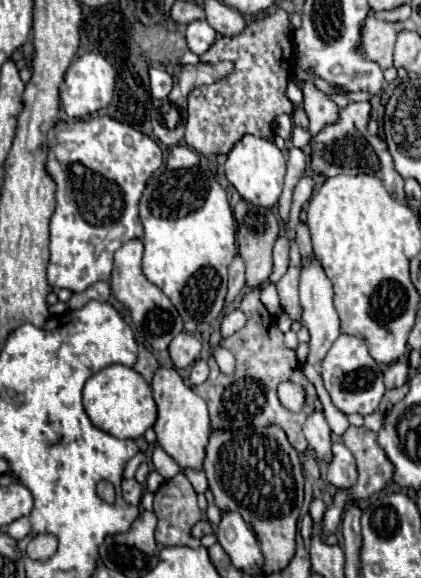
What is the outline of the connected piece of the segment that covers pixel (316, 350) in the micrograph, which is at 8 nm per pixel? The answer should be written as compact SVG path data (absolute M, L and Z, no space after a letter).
M310 256L308 262L300 260L300 304L302 304L302 322L310 330L310 354L308 364L318 364L326 352L330 350L330 344L340 336L340 320L338 312L334 308L334 290L324 274L322 266L318 264L316 256Z

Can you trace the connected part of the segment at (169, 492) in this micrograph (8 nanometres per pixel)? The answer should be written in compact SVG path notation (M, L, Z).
M178 474L166 480L154 494L154 514L158 518L156 542L162 546L188 546L192 526L202 512L196 504L196 492L186 476Z

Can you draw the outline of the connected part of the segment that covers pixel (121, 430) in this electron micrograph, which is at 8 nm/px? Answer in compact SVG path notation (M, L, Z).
M112 364L88 378L84 386L84 408L92 424L114 438L138 438L156 422L156 402L144 378L128 366Z

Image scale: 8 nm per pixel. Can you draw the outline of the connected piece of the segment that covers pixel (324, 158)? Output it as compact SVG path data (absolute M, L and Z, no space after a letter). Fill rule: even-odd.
M350 102L340 108L340 116L336 124L328 124L310 140L310 168L314 174L322 174L326 178L336 174L370 174L384 182L386 190L396 198L404 200L404 178L396 172L392 156L378 136L368 132L370 122L370 102Z

